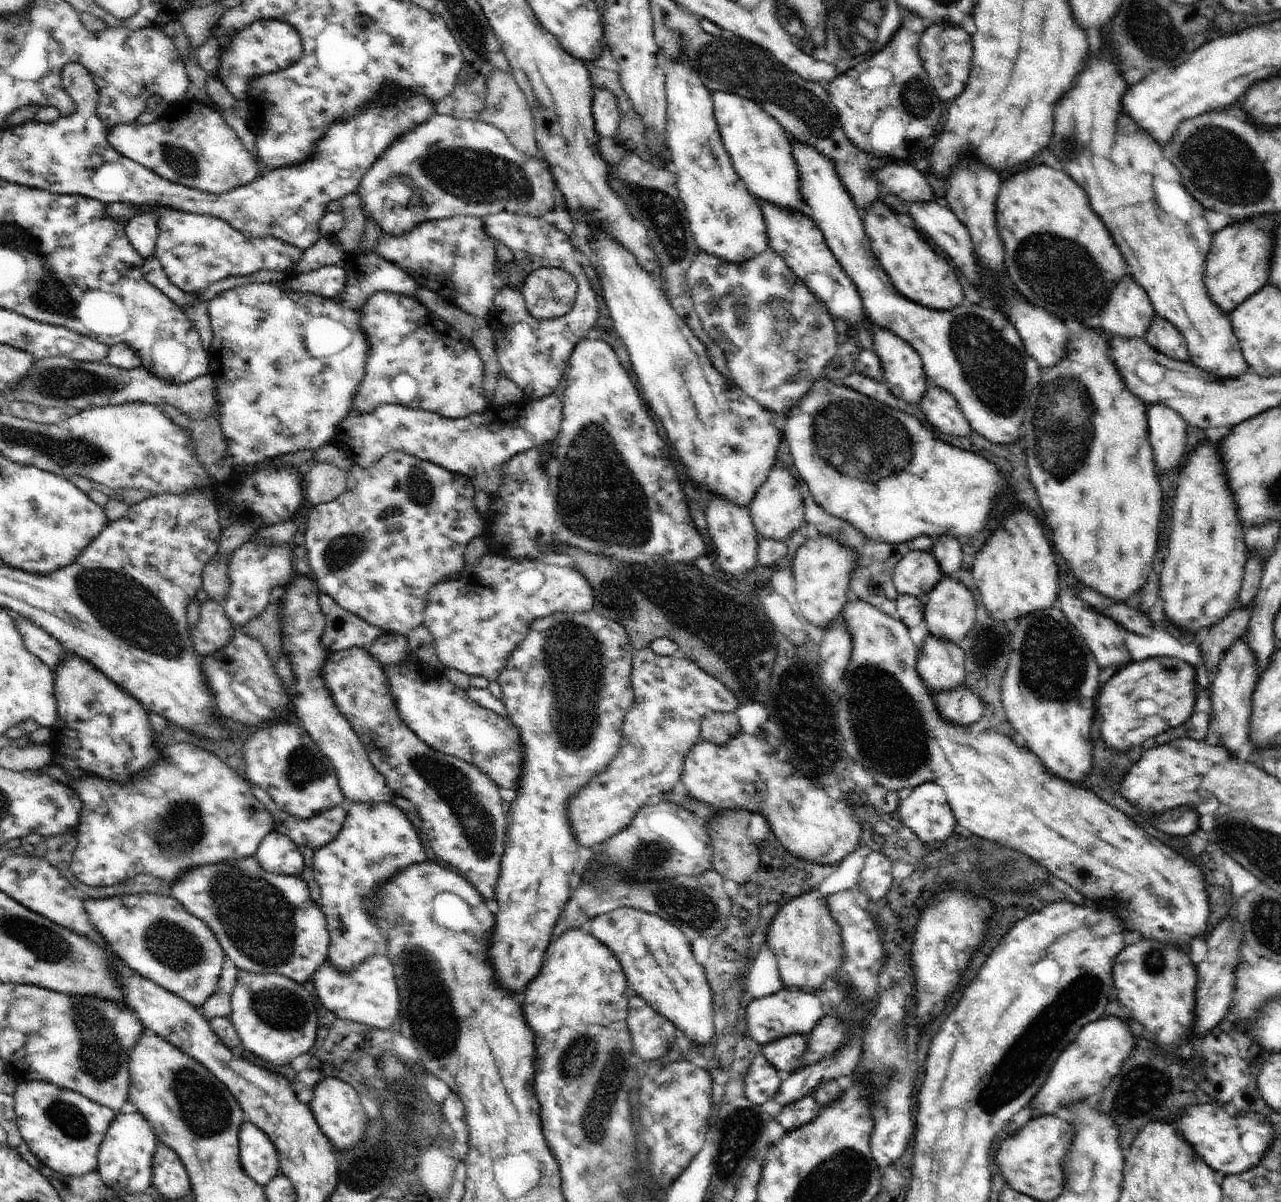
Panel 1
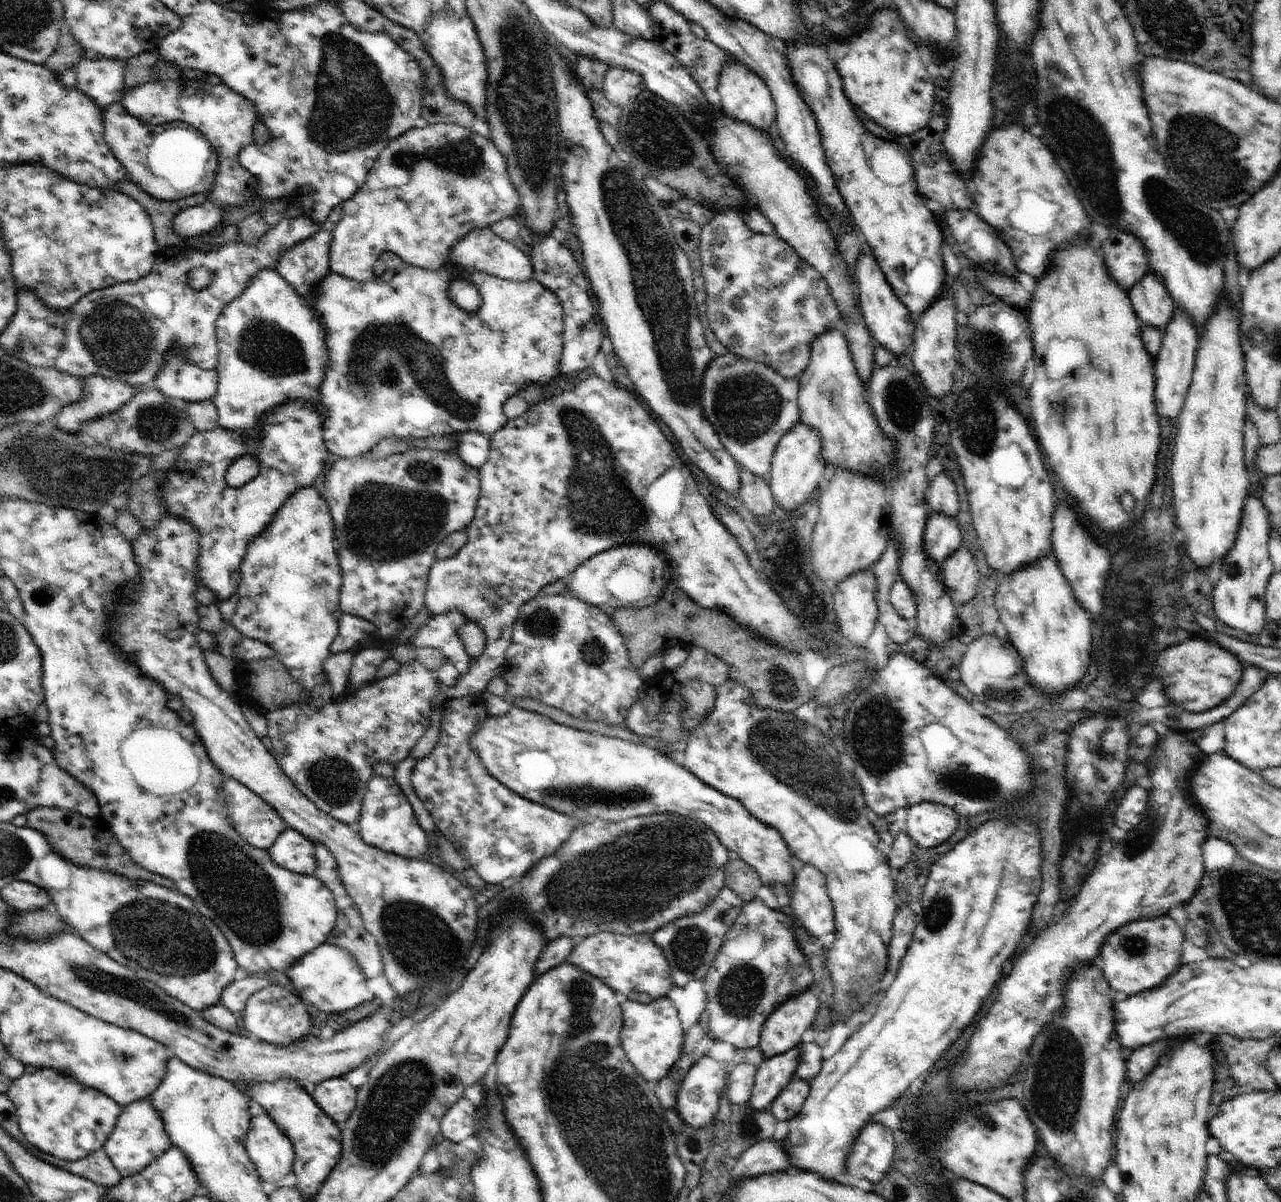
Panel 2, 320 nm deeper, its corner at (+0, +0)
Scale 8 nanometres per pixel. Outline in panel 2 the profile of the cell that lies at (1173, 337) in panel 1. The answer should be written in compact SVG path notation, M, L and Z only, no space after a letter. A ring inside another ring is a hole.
M1148 272L1146 278L1142 278L1142 282L1138 282L1138 286L1128 292L1128 296L1136 316L1144 324L1165 330L1164 326L1172 320L1174 300L1170 298L1170 292L1166 292L1162 278Z

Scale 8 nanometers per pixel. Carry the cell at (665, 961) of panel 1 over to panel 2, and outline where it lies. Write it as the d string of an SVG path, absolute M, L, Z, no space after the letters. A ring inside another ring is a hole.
M599 932L593 937L581 939L578 944L574 945L565 962L600 978L603 983L615 990L621 998L628 998L646 1004L655 1001L662 995L667 996L668 989L674 985L667 958L664 956L662 949L653 942L652 938L650 939L650 935L617 935Z

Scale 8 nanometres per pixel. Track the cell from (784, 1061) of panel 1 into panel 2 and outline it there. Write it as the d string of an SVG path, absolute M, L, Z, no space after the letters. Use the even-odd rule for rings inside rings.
M810 986L770 1013L762 1025L759 1042L759 1048L766 1058L771 1059L802 1043L800 1038L808 1028L812 1028L819 1004L819 996Z

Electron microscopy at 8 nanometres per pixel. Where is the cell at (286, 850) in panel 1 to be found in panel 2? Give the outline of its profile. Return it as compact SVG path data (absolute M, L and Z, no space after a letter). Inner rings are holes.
M287 827L269 848L272 860L283 869L312 875L317 865L315 844L297 830Z

